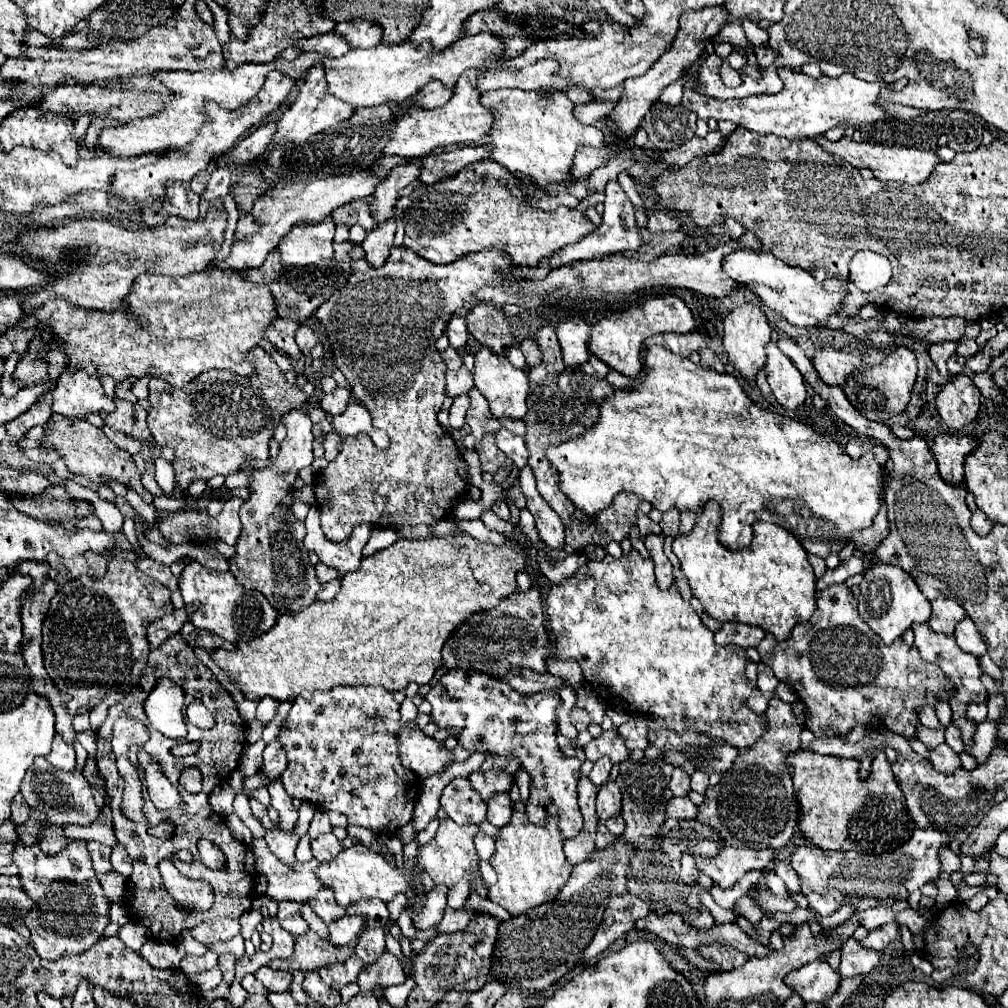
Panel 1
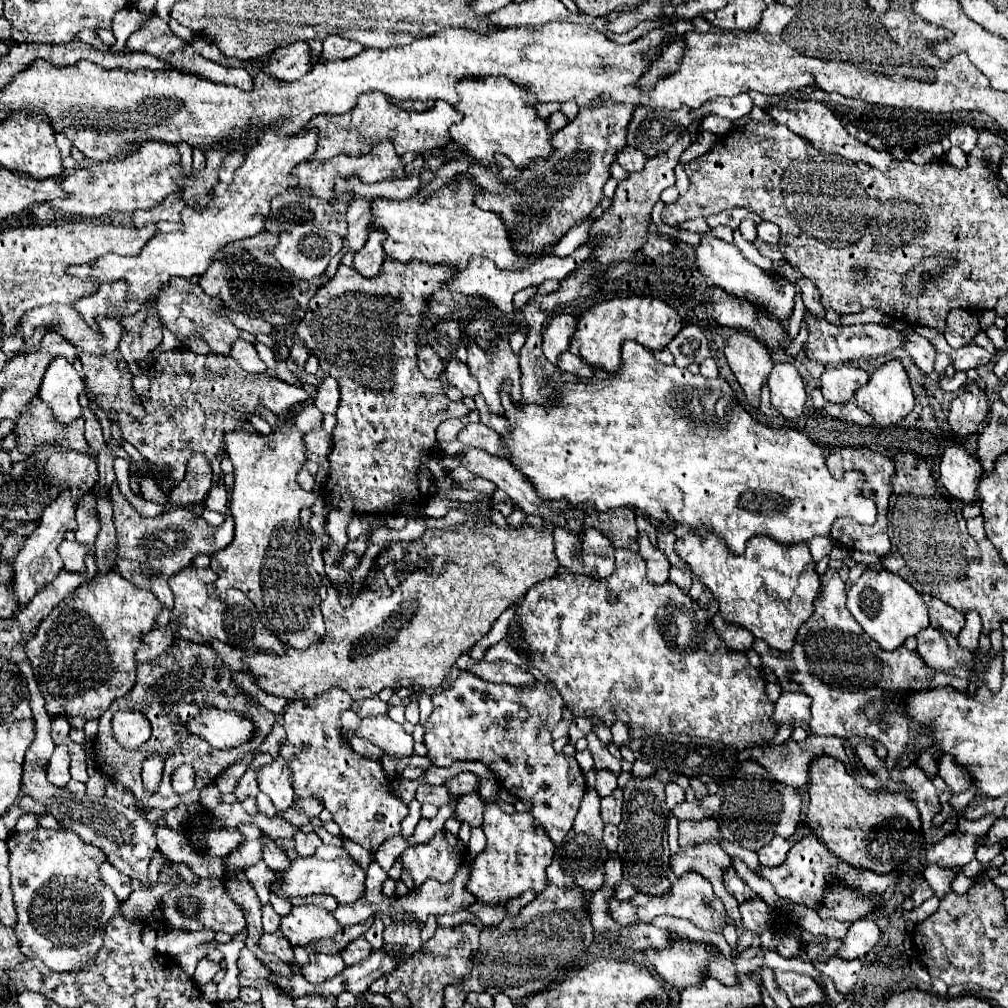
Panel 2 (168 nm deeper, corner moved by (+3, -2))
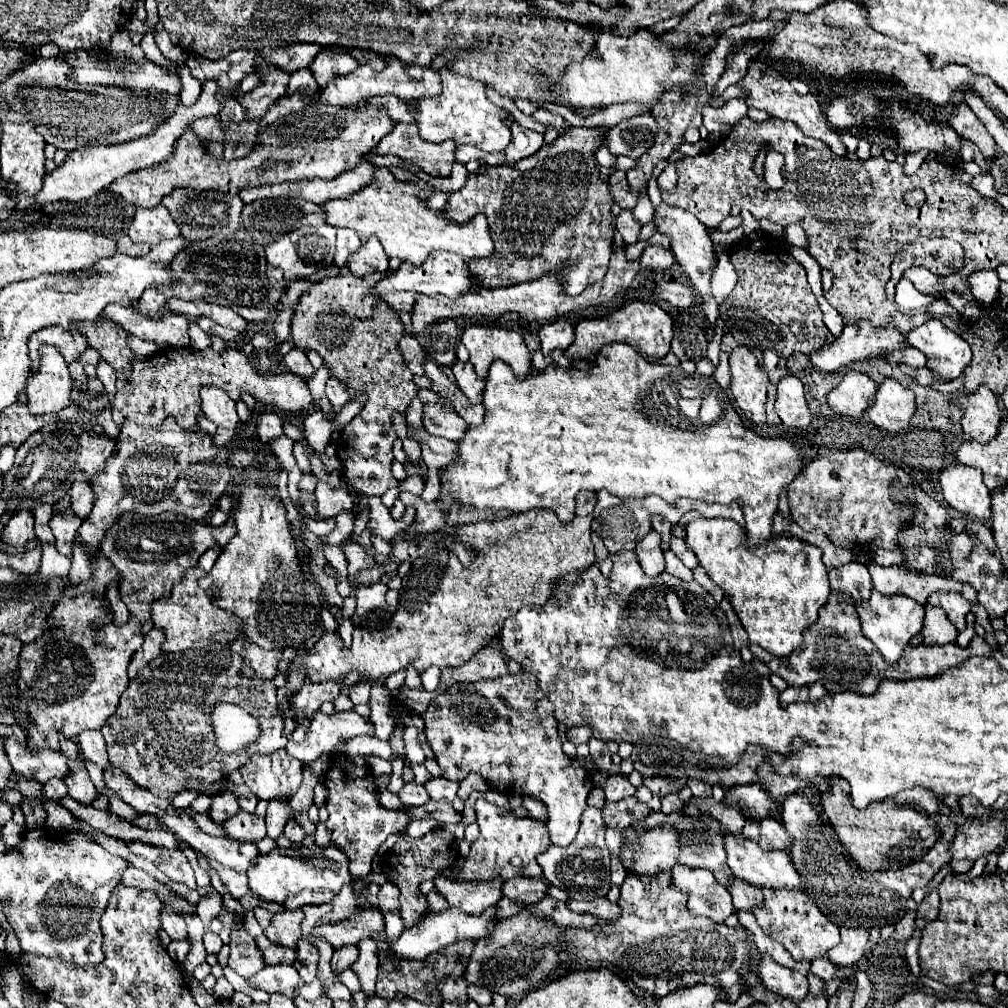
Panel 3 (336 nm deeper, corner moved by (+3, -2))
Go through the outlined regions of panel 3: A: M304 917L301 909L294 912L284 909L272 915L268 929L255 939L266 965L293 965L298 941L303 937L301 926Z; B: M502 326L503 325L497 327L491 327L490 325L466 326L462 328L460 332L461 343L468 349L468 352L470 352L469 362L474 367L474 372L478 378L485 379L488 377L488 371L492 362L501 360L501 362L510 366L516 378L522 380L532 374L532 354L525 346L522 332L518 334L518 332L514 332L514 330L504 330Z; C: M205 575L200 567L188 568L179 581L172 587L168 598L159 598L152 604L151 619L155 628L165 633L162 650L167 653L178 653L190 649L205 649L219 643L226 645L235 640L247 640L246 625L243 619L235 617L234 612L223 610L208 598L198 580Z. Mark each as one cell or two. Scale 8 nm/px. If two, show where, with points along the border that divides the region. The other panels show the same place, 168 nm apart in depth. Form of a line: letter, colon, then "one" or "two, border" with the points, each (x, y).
A: two, border (264, 933), (273, 943), (286, 945), (295, 950)
B: one
C: one

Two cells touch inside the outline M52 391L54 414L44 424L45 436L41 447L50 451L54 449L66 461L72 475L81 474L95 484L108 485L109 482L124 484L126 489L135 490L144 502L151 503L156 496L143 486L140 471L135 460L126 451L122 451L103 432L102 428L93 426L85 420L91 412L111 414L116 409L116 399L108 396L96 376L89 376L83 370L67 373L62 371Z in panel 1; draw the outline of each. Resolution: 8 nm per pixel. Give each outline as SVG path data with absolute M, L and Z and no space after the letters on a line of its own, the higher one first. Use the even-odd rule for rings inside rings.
M83 370L67 373L62 371L56 381L55 389L52 391L53 405L52 410L57 415L64 416L66 419L86 419L91 412L111 414L116 409L116 399L108 396L103 390L103 386L96 376L89 376Z
M57 413L51 415L44 428L46 431L41 447L47 451L54 449L59 453L66 461L71 475L81 474L95 484L108 485L109 482L124 484L127 490L135 490L144 502L151 503L155 500L156 496L143 486L135 460L128 452L122 451L119 446L111 442L102 428L93 426L85 419L66 419Z

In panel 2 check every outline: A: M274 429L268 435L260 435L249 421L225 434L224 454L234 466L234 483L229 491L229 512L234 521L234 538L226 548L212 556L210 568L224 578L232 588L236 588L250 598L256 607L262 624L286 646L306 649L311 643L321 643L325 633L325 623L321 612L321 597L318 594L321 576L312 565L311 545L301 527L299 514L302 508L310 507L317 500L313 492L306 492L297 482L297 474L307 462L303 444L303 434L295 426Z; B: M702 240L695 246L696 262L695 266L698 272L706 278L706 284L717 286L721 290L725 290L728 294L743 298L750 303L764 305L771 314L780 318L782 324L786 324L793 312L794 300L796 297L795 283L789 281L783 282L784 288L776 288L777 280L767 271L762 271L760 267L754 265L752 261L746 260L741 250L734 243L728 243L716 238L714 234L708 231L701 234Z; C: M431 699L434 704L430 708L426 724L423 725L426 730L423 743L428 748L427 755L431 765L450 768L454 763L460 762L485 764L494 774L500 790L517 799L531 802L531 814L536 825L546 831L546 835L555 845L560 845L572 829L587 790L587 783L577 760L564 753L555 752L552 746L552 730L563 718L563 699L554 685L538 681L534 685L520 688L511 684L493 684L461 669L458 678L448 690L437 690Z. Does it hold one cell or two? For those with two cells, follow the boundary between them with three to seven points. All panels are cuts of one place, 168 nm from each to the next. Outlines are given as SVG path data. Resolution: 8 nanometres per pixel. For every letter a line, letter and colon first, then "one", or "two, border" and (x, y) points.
A: one
B: one
C: one

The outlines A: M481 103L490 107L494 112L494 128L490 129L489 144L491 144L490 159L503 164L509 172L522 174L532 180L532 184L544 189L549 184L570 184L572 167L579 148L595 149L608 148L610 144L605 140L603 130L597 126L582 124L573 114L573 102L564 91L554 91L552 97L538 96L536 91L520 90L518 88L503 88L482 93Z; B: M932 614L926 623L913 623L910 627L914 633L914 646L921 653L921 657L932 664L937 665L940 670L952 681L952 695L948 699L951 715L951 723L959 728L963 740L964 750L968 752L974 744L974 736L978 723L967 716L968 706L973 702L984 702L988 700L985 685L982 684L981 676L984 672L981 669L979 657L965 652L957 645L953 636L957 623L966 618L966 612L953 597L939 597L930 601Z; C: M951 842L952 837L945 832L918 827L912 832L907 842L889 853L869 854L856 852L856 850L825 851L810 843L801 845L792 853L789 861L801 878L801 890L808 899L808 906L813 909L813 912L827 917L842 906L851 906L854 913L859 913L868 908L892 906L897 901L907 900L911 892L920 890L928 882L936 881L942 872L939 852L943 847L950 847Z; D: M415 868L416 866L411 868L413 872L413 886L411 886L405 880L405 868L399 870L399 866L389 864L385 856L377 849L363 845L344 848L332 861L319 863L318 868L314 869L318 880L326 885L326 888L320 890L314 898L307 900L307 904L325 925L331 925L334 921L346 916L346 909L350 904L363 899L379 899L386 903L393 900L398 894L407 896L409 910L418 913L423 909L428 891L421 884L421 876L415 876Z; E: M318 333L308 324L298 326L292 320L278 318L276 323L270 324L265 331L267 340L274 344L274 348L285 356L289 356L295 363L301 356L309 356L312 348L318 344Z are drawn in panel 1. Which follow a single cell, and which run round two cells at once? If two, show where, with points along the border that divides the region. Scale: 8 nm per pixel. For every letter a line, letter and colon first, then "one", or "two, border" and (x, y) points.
A: one
B: two, border (925, 623), (934, 631), (952, 635)
C: one
D: two, border (326, 887), (333, 893), (333, 897), (346, 908)
E: two, border (299, 326), (295, 333), (295, 340), (304, 355)

